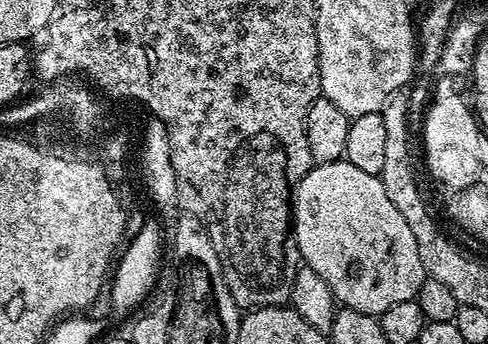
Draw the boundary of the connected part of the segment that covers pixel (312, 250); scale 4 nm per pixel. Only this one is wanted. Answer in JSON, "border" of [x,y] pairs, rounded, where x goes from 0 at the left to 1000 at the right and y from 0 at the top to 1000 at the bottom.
{"border":[[[709,465],[656,471],[600,541],[600,715],[613,724],[619,770],[641,779],[682,849],[697,892],[779,916],[805,884],[830,884],[830,872],[859,863],[863,826],[875,817],[875,782],[863,767],[863,733],[855,733],[855,698],[846,698],[846,663],[814,616],[805,581],[789,561],[785,520],[723,488]]]}

